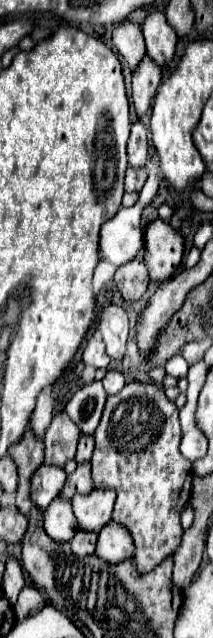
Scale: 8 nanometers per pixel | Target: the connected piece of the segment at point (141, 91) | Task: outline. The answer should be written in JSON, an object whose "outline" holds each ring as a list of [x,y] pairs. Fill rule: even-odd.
{"outline":[[[145,56],[139,68],[133,72],[133,86],[131,86],[137,116],[143,116],[151,108],[151,100],[159,84],[161,84],[161,68],[149,56]]]}

